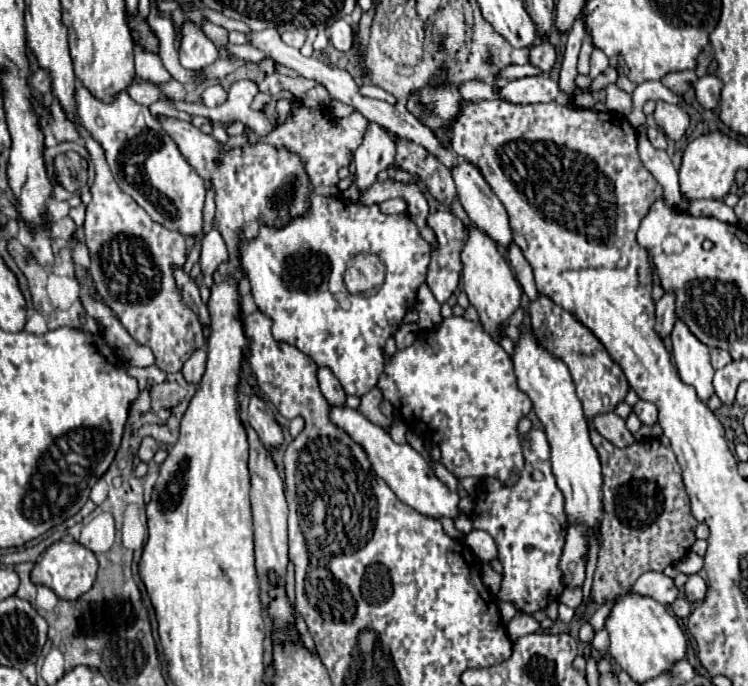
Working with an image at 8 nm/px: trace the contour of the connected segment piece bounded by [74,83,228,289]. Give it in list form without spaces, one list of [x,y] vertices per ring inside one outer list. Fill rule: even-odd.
[[[76,83],[74,91],[76,101],[76,113],[86,127],[86,131],[98,141],[104,149],[106,161],[110,165],[112,177],[118,183],[118,187],[130,195],[156,223],[170,231],[178,231],[182,235],[200,237],[200,267],[204,285],[210,289],[214,283],[214,273],[220,263],[228,261],[228,249],[226,243],[216,229],[216,225],[204,233],[204,181],[194,171],[194,167],[182,157],[176,143],[168,135],[164,135],[164,129],[148,107],[138,105],[126,91],[120,91],[110,103],[94,97],[82,83]]]

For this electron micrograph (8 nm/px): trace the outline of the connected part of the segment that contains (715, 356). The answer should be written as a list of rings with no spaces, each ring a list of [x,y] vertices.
[[[712,349],[710,355],[712,355],[712,367],[714,367],[714,369],[722,369],[724,365],[728,365],[728,363],[732,361],[730,353],[724,351],[724,349]]]

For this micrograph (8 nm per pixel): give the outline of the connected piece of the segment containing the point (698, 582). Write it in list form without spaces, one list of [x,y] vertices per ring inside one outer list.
[[[690,575],[690,579],[684,585],[684,595],[690,603],[702,601],[706,597],[706,581],[700,575]]]

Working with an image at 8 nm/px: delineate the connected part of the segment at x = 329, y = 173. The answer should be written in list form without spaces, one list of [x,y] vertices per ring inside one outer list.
[[[294,101],[288,119],[274,127],[266,137],[258,137],[254,133],[248,135],[248,143],[268,143],[276,149],[288,149],[290,153],[296,153],[304,165],[304,171],[310,177],[310,185],[316,189],[320,185],[336,185],[338,183],[338,169],[340,167],[348,167],[352,161],[352,155],[364,135],[364,127],[366,127],[366,119],[354,111],[352,115],[344,117],[344,119],[336,119],[330,115],[330,111],[326,107],[306,107],[302,101]]]

